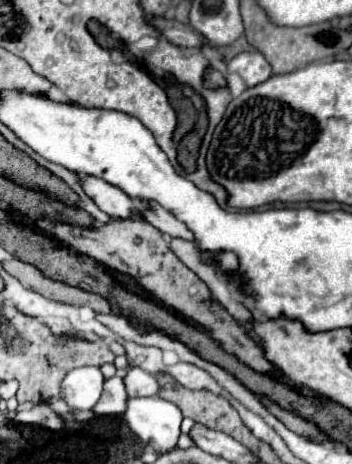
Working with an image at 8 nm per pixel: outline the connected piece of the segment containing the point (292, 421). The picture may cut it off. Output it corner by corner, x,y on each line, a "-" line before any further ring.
259,397
259,399
261,399
261,401
271,409
271,413
273,413
277,419
281,419
291,431
303,433
303,435
313,435
315,439
321,439
321,437
323,437
323,435
317,431
317,427
315,427
313,423
309,423
309,421
305,421
305,419
301,419
301,417
297,417
297,415
285,411
285,409
281,409
277,403
271,403
267,397

